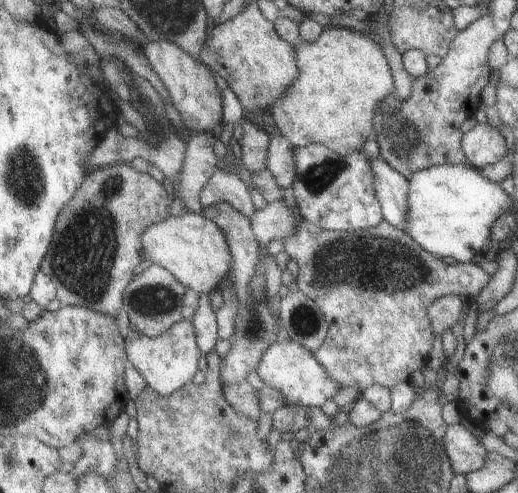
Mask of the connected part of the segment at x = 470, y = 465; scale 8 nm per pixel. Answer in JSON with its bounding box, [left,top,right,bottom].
[442,422,486,475]

